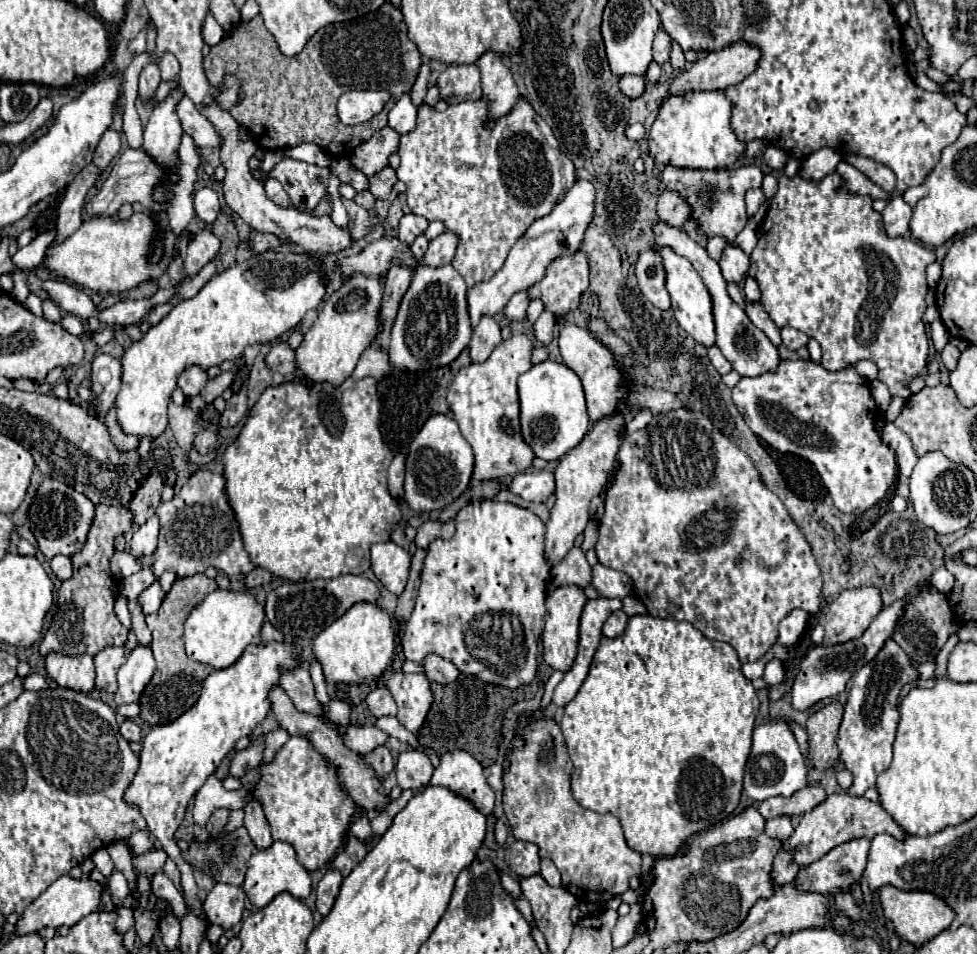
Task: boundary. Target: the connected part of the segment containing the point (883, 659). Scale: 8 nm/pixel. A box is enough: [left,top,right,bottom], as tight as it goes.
[837,638,919,796]

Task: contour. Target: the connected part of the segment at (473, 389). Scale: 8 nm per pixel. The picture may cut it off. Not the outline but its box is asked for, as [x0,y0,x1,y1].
[447,336,535,480]

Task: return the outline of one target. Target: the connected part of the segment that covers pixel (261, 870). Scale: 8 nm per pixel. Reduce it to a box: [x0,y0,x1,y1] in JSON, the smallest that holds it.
[243,842,311,908]

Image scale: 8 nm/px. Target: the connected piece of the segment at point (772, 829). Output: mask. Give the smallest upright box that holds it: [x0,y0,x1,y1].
[765,816,793,840]

